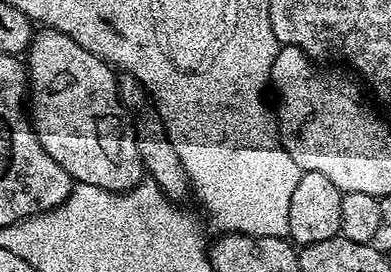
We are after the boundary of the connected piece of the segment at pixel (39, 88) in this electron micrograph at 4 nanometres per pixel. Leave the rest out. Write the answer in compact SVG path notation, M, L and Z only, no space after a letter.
M41 28L34 33L27 51L27 110L43 152L73 177L74 183L124 194L143 181L143 167L133 131L133 121L123 108L117 91L117 74L105 59L87 52L71 36Z

